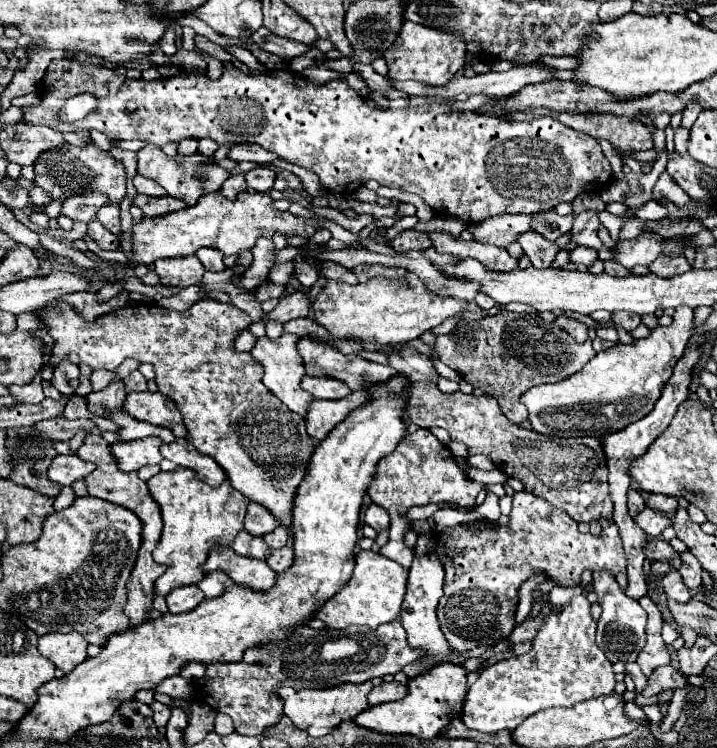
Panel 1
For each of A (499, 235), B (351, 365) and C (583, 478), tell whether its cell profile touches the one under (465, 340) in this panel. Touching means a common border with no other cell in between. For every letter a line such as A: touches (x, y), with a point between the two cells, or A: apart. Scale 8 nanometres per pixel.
A: apart
B: apart
C: touches (500, 409)

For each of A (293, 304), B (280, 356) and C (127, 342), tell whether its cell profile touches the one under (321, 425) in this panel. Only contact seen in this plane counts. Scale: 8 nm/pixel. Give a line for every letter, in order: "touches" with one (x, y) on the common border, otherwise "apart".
A: apart
B: touches (308, 407)
C: touches (307, 431)

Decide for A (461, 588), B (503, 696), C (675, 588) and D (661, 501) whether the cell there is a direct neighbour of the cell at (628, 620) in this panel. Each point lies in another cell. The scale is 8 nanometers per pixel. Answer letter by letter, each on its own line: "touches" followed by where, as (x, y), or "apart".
A: touches (605, 570)
B: touches (598, 646)
C: apart
D: apart

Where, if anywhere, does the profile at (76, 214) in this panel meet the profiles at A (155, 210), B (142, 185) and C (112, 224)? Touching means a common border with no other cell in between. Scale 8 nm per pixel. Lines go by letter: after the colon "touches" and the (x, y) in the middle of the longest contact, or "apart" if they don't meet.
A: apart
B: apart
C: touches (100, 207)

